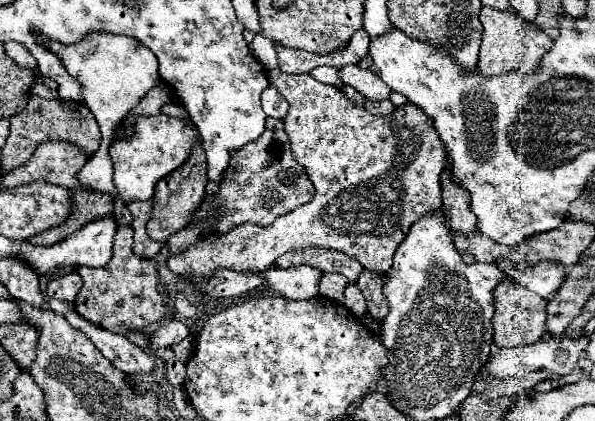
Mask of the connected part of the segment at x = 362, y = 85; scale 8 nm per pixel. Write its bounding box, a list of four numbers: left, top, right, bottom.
[340,64,392,100]

